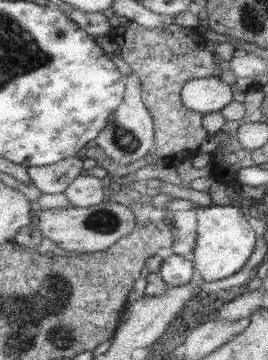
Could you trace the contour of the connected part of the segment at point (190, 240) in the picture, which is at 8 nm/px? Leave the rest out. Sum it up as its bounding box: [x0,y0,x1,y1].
[172,209,198,259]

